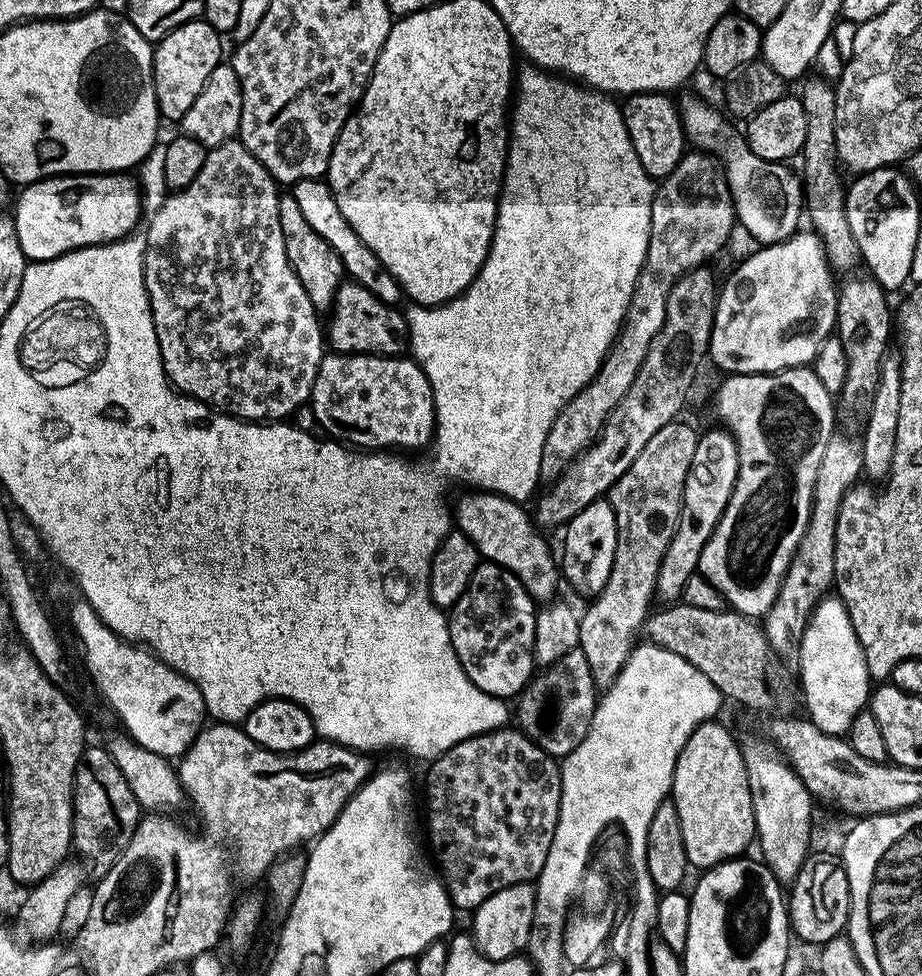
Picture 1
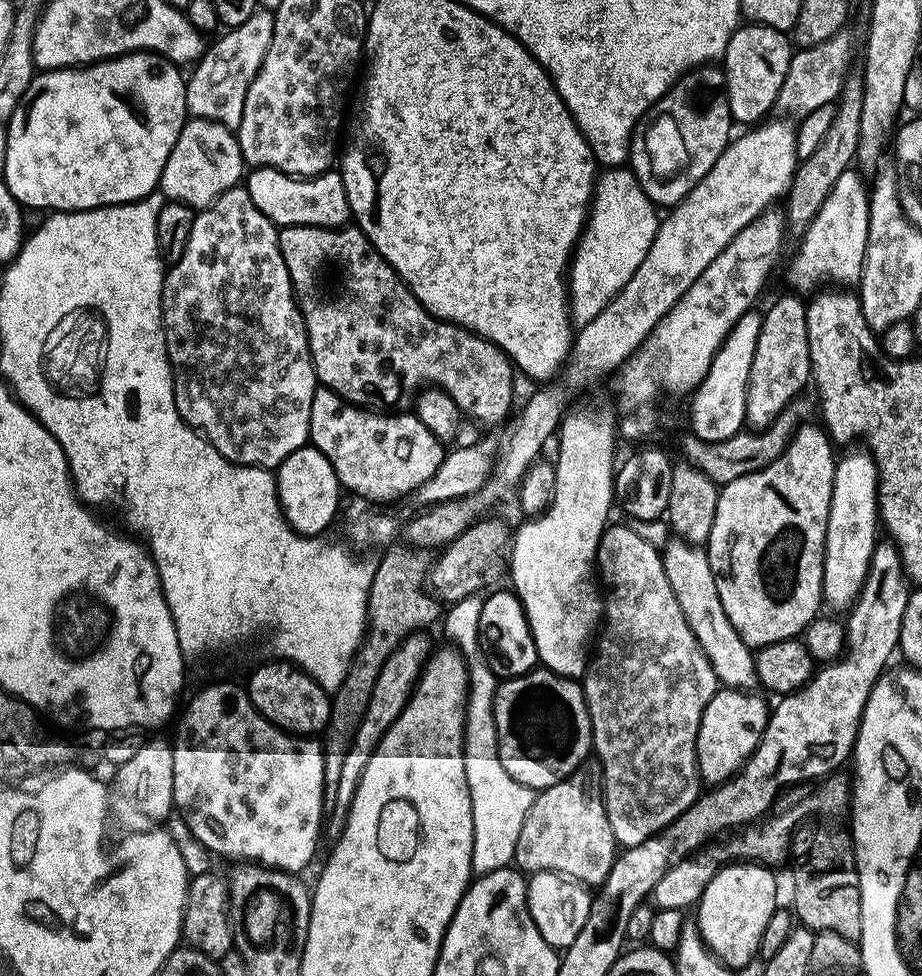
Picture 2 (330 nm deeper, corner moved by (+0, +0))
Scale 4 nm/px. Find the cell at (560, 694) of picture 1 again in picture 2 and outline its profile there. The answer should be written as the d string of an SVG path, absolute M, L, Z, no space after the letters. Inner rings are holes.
M540 666L525 676L514 676L497 683L494 698L494 722L496 723L496 745L502 758L502 766L518 782L533 790L554 786L566 778L593 751L590 714L586 706L583 687L571 676L560 676Z

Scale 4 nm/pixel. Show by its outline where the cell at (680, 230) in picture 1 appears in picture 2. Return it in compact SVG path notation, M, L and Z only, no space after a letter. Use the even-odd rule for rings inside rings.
M842 31L834 34L834 38L830 38L826 42L818 42L818 46L793 51L786 82L782 82L782 90L776 99L775 111L777 113L793 112L793 117L799 118L810 110L818 110L818 106L823 104L835 105L840 98L844 79L850 74L851 68L848 68L852 64L850 32Z

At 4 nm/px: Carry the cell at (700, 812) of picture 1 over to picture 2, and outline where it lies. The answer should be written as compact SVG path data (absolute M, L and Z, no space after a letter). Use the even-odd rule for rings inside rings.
M721 687L714 694L714 698L706 702L706 710L702 710L702 722L698 726L696 743L696 761L701 781L705 785L725 784L754 754L768 725L770 704L763 700L763 695L752 695L756 694L738 688Z

